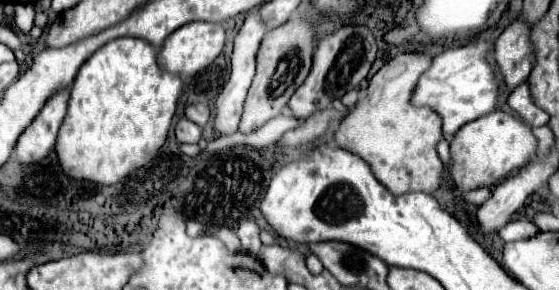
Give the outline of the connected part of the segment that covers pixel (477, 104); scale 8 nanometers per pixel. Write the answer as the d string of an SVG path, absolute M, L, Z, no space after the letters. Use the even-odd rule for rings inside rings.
M475 41L463 47L451 47L439 53L419 79L419 85L413 93L413 105L429 105L443 119L445 139L451 141L455 133L475 117L491 113L497 109L499 101L499 81L497 81L497 63L493 59L495 45L491 41Z

